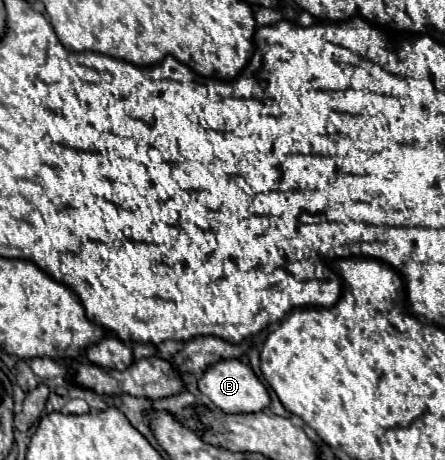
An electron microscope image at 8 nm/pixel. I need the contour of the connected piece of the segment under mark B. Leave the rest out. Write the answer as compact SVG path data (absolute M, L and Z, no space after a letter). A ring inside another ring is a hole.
M221 360L209 366L199 380L199 390L225 414L255 414L257 410L265 410L271 404L267 388L255 376L251 366L243 364L241 360Z

